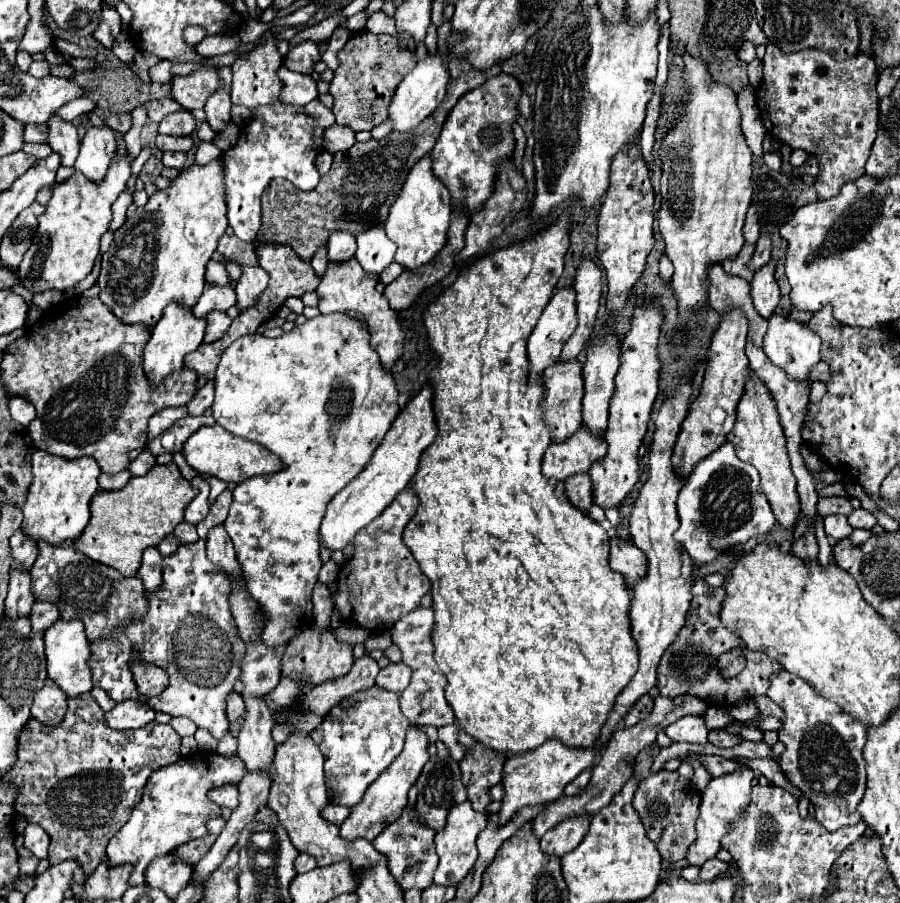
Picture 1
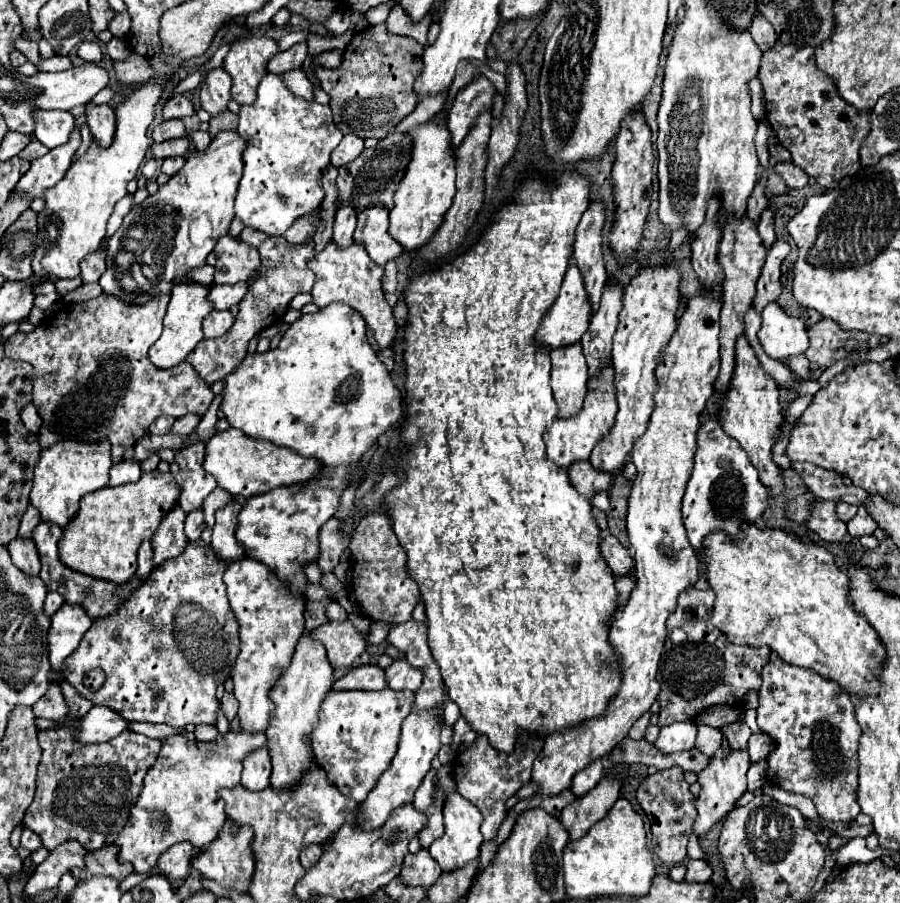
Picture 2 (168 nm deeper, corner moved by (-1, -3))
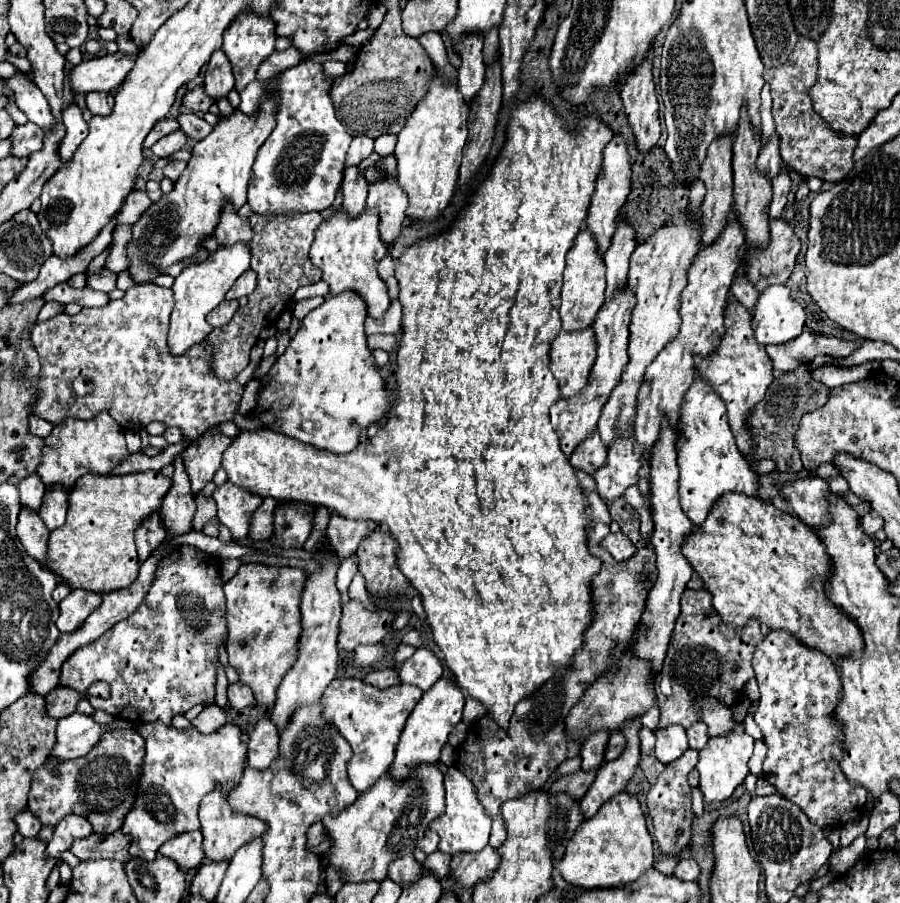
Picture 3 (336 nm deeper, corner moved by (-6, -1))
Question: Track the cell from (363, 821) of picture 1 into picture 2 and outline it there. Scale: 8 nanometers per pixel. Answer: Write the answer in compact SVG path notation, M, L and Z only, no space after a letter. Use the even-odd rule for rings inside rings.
M427 710L423 712L411 712L401 726L401 738L395 758L391 760L391 766L381 774L375 788L369 792L367 800L361 802L361 828L379 828L385 824L389 814L403 804L413 802L413 794L425 774L431 770L431 760L437 756L441 742L441 722L439 722L439 710Z

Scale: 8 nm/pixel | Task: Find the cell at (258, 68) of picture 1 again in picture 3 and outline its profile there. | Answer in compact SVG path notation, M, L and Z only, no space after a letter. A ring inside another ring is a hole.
M240 14L230 28L224 32L224 44L222 50L228 56L234 76L236 76L236 90L242 92L246 88L246 84L250 84L250 80L256 78L256 70L262 64L262 60L266 60L266 56L270 56L276 48L276 32L274 32L274 22L270 20L270 16L254 16L254 14Z

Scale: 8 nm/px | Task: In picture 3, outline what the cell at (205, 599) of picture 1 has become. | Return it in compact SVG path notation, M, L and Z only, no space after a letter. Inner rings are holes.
M180 546L174 550L158 564L156 580L136 612L114 624L98 640L78 648L78 652L62 664L60 684L86 694L92 682L108 682L108 700L94 698L90 694L86 694L86 698L94 708L128 722L162 722L170 726L170 720L176 714L186 714L196 704L212 706L216 696L218 648L226 644L226 600L222 592L224 580L220 576L220 566L222 558L206 554L196 546Z

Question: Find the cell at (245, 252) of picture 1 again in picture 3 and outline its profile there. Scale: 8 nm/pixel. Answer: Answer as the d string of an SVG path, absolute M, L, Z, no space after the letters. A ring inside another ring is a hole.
M370 154L366 160L362 160L362 164L358 164L358 170L362 170L362 176L366 178L366 182L374 182L374 180L382 180L382 176L394 176L396 178L396 156L380 156L380 154Z

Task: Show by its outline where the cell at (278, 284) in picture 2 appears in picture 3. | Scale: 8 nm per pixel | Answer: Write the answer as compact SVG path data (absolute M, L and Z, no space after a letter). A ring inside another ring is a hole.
M318 212L280 216L276 220L268 220L258 214L250 216L250 226L254 230L254 238L250 242L252 250L250 268L258 274L258 284L254 292L248 296L248 306L240 308L230 320L230 324L212 330L210 336L206 338L206 342L212 346L210 366L218 378L234 380L250 364L250 350L260 336L260 330L268 324L268 312L272 312L274 304L288 306L292 294L300 286L314 284L322 278L320 268L316 268L308 258L310 246L314 242L314 232L320 224L322 216Z

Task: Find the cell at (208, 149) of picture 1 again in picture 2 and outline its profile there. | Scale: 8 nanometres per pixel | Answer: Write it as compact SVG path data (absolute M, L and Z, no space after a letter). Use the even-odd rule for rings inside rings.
M195 130L195 132L191 132L191 140L193 140L197 150L205 150L209 146L209 142L211 142L211 136L209 136L209 132Z

